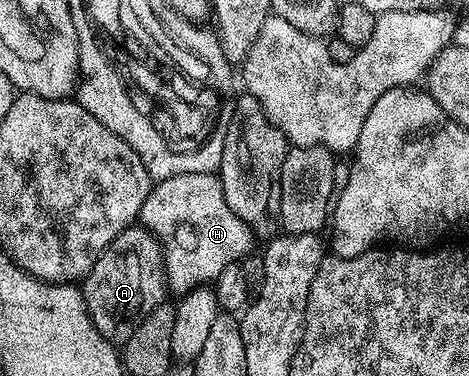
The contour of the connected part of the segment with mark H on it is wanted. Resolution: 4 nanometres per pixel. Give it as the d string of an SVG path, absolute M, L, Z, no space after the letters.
M214 173L175 174L166 180L156 181L156 183L150 187L149 193L147 194L147 202L143 202L143 210L141 211L139 220L143 227L145 227L146 230L161 243L161 253L165 255L165 282L170 293L177 292L176 294L184 294L191 292L196 288L204 288L212 285L222 274L225 266L229 266L231 263L238 263L244 260L246 256L250 255L252 248L249 247L255 243L253 231L238 218L235 214L235 210L231 210L231 206L227 206L227 198L221 189L220 179L218 179Z

